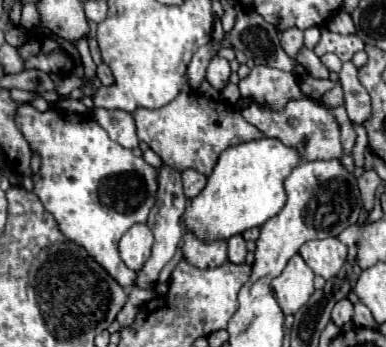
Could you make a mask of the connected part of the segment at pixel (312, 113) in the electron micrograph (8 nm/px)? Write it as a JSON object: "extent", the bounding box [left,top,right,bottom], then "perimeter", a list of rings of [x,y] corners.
{"extent":[241,98,355,172],"perimeter":[[[309,98],[291,100],[283,112],[273,112],[273,110],[265,110],[257,104],[251,104],[249,108],[241,110],[241,114],[249,124],[259,128],[267,138],[281,140],[289,148],[295,148],[303,160],[339,160],[349,172],[353,172],[353,168],[355,168],[351,154],[347,154],[341,146],[339,124],[337,124],[335,116],[327,108],[323,108],[321,104],[317,104]]]}

